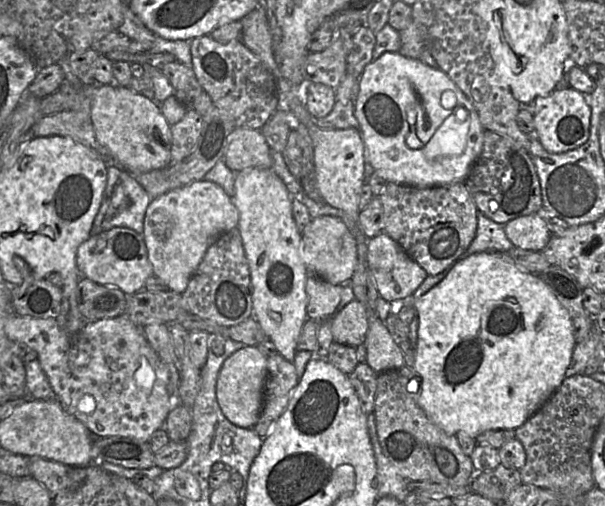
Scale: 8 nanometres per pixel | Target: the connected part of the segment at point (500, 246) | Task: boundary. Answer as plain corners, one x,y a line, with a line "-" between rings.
480,211
477,216
478,227
475,238
459,259
484,251
507,252
514,247
505,233
505,225
494,222

